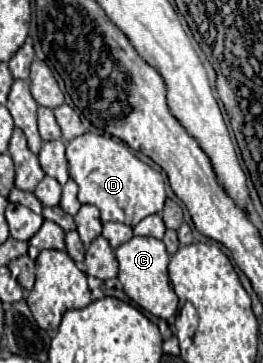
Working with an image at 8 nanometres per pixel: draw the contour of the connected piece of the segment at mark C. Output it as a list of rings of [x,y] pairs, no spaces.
[[[132,237],[130,241],[116,247],[116,259],[120,263],[118,279],[124,287],[124,293],[136,305],[140,305],[144,311],[148,311],[160,319],[170,319],[172,315],[176,315],[178,297],[172,291],[168,271],[166,271],[170,255],[168,255],[168,251],[160,239],[156,239],[156,237]]]

